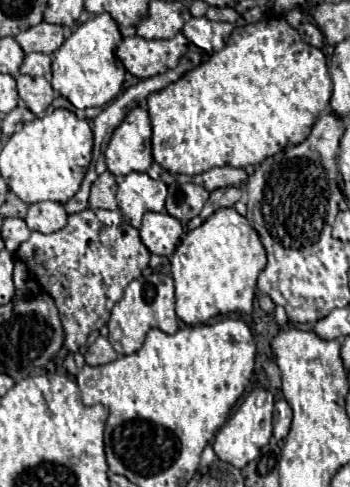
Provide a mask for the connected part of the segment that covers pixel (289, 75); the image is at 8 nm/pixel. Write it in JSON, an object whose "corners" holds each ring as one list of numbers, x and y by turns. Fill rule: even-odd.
{"corners":[[265,17,263,21,257,23,247,23,247,25,237,25,231,35,225,41,225,47,213,55,209,55,207,61,203,61,201,65,193,67,191,71,187,71,185,75,181,75,177,81,169,83,167,87,163,87,161,91,155,91,149,95,147,105,149,105,149,117,151,117,151,125,153,125,153,159,155,163,159,163,163,169,167,169,169,173,183,173,183,175,199,175,205,173,207,169,213,167,221,167,221,165,231,165,231,167,247,167,247,165,257,165,263,159,283,151,285,147,293,147,299,145,303,139,307,139,315,119,319,117,319,113,323,113,325,109,329,109,329,99,331,99,331,79,327,73,327,61,325,55,321,53,321,49,315,49,311,45,307,45,299,33,283,19,283,17]]}

